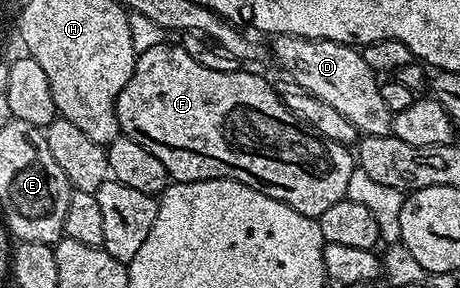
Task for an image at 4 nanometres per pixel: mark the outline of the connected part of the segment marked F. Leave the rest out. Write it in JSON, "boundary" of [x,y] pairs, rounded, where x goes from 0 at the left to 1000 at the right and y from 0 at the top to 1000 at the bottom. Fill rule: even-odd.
{"boundary":[[[367,146],[350,149],[293,201],[283,285],[270,295],[248,375],[252,406],[272,444],[272,479],[296,490],[296,503],[311,503],[309,483],[317,483],[317,451],[326,448],[326,483],[335,483],[326,531],[348,549],[348,573],[357,573],[376,632],[511,622],[596,694],[615,694],[630,722],[674,757],[700,750],[717,712],[730,712],[730,698],[752,688],[757,628],[774,583],[772,542],[754,500],[722,490],[670,438],[643,455],[630,434],[630,410],[639,399],[613,361],[593,285],[587,292],[583,278],[533,240],[452,240],[428,219],[411,174],[404,181],[396,163],[370,160]],[[274,344],[283,344],[291,372],[311,358],[317,368],[309,385],[311,403],[300,399],[289,413],[274,399]]]}

